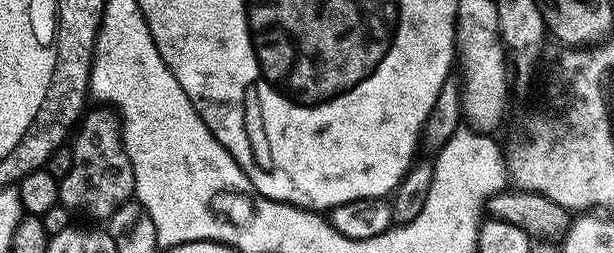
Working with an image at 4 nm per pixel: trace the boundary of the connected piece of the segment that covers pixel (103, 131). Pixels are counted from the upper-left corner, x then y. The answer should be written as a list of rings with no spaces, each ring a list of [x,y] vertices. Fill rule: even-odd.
[[[91,106],[73,136],[72,169],[68,169],[60,181],[58,198],[61,206],[67,207],[75,216],[106,221],[121,206],[131,202],[134,195],[134,170],[126,147],[122,144],[122,124],[119,119],[117,110],[109,106]]]

